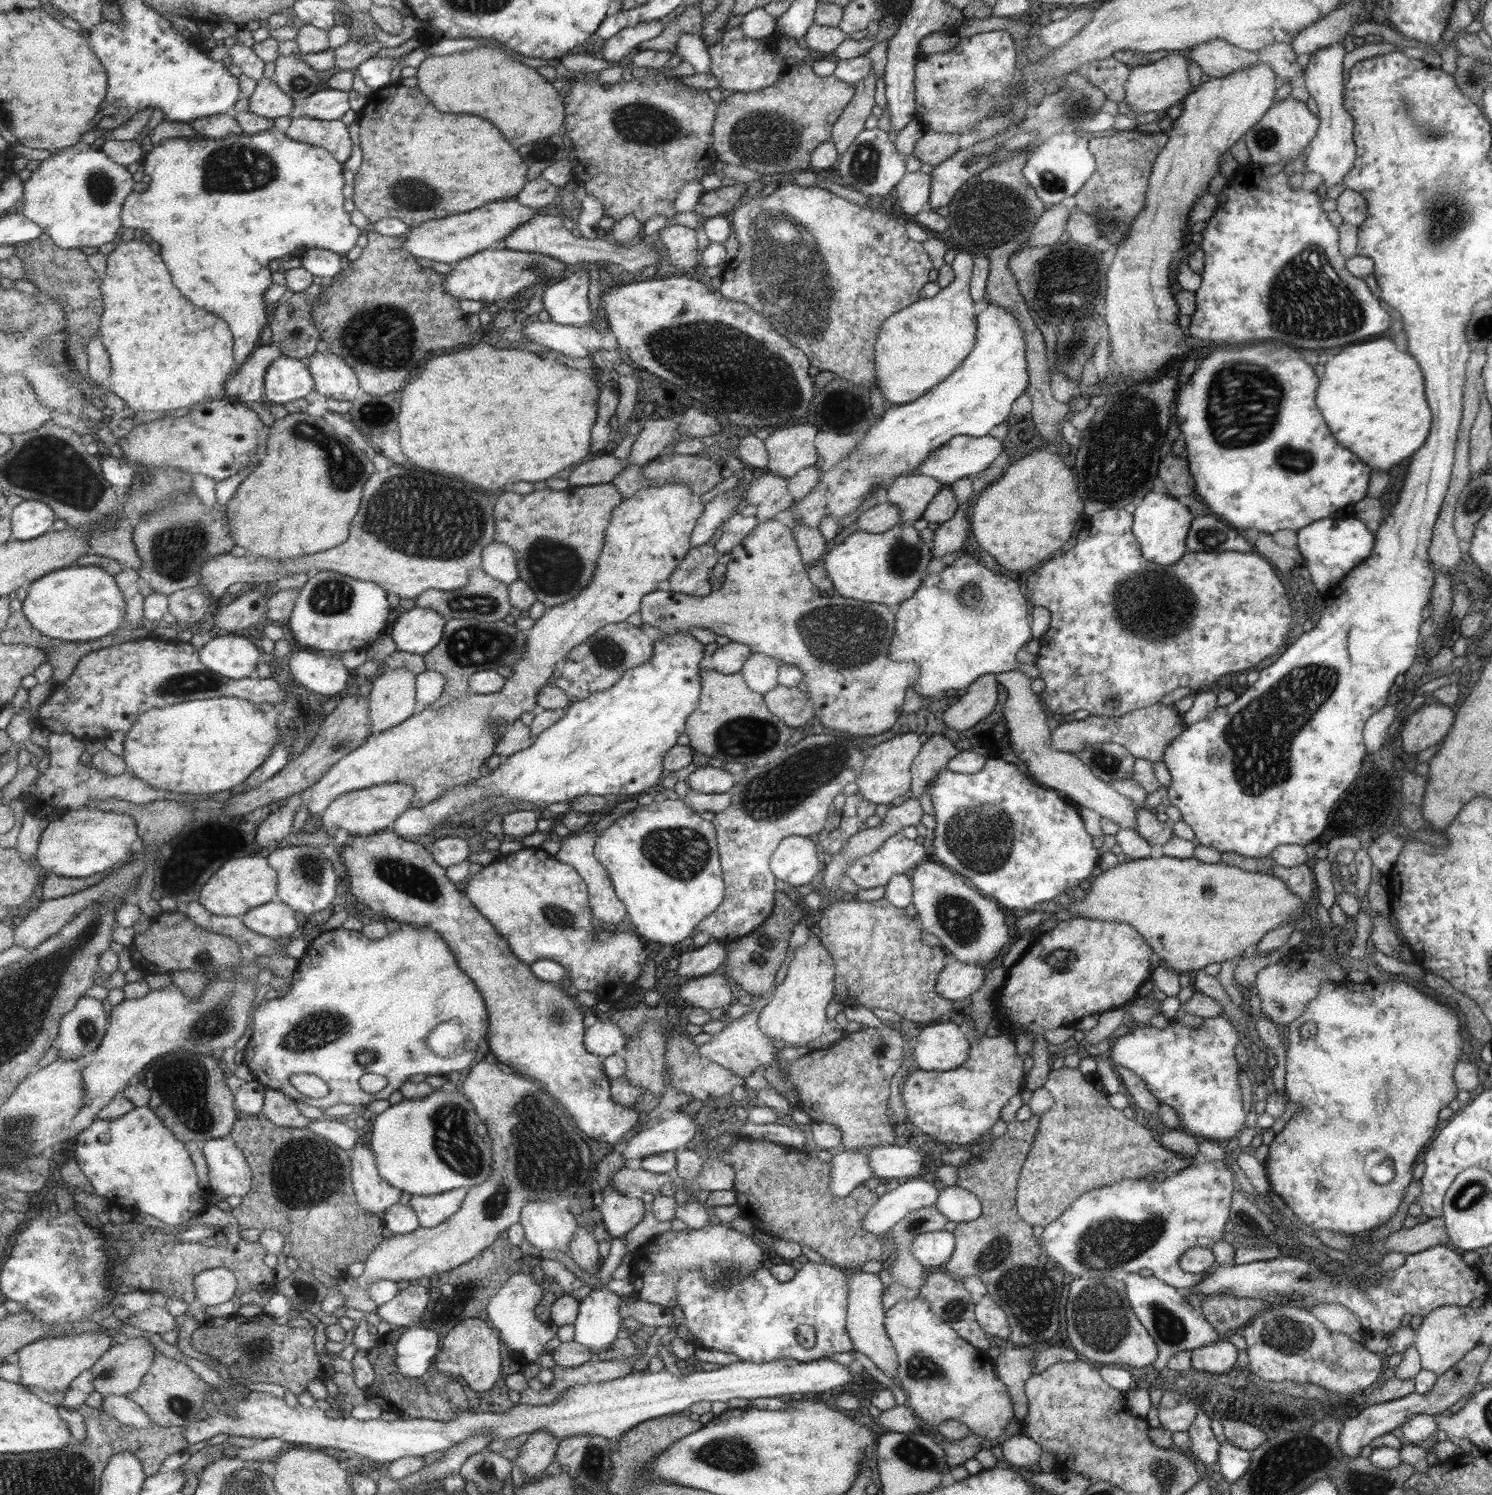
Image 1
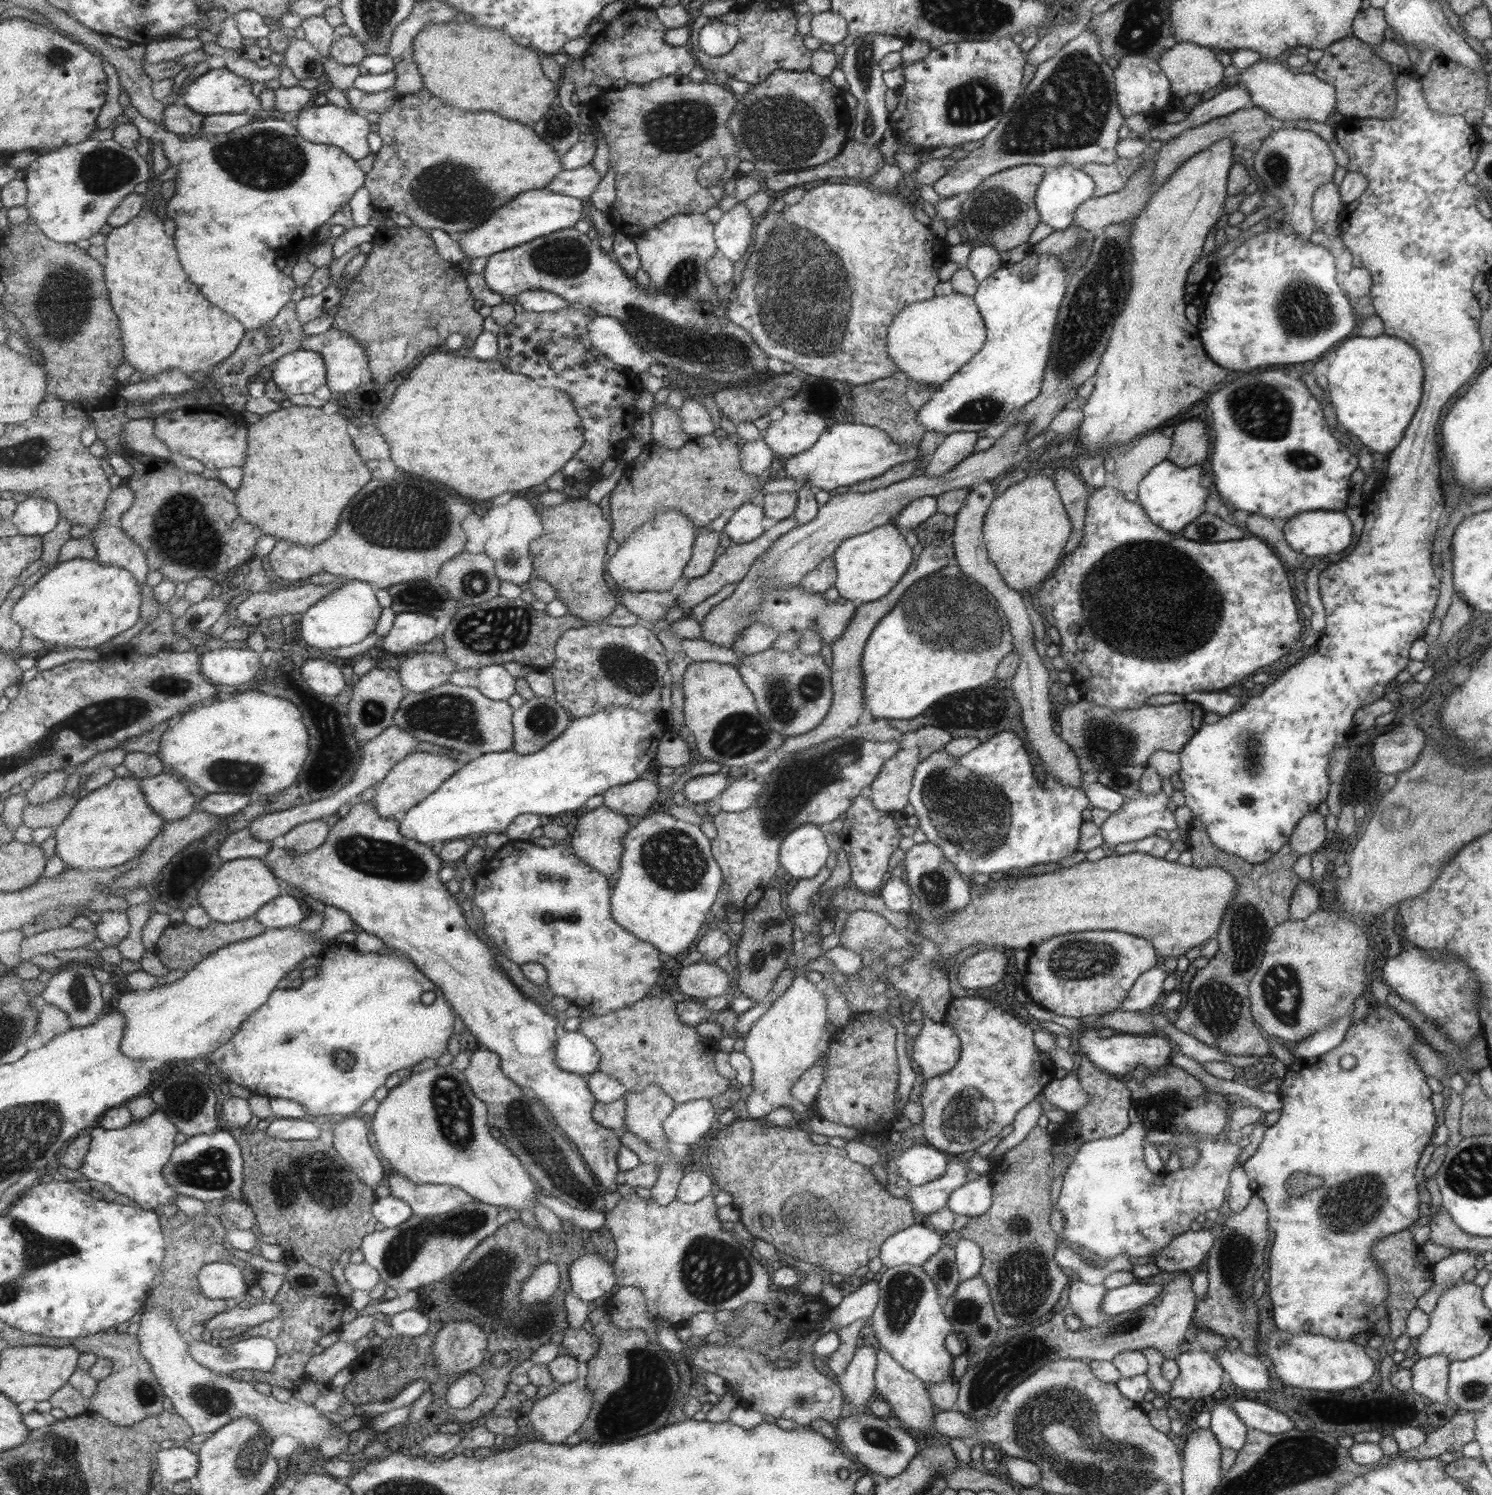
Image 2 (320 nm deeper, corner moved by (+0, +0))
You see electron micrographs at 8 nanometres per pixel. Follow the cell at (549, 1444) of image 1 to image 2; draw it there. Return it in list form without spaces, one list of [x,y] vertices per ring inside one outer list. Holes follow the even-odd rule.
[[[574,1382],[573,1384],[565,1383],[550,1395],[538,1400],[524,1420],[530,1422],[533,1428],[542,1433],[541,1440],[549,1444],[561,1444],[569,1436],[573,1436],[575,1433],[578,1434],[580,1428],[589,1418],[594,1402],[595,1395],[590,1391],[590,1388]]]

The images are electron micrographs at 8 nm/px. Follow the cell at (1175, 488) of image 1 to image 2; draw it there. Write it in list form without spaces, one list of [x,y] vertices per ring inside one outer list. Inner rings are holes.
[[[1182,420],[1177,422],[1172,434],[1172,449],[1167,453],[1166,459],[1179,468],[1198,464],[1207,458],[1209,450],[1209,436],[1205,423],[1199,420]]]

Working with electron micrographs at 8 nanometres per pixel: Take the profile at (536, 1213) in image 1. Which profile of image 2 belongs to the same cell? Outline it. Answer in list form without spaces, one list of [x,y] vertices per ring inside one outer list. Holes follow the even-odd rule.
[[[434,1066],[433,1068],[425,1069],[419,1073],[413,1073],[413,1076],[409,1076],[409,1080],[405,1080],[403,1084],[399,1084],[397,1088],[393,1088],[388,1092],[388,1095],[379,1103],[377,1111],[374,1113],[374,1119],[372,1120],[372,1131],[376,1137],[378,1144],[377,1151],[379,1155],[389,1162],[393,1171],[403,1174],[411,1182],[415,1184],[441,1184],[452,1185],[453,1187],[459,1187],[466,1190],[471,1196],[474,1196],[477,1200],[483,1203],[490,1204],[494,1207],[507,1207],[519,1210],[526,1208],[532,1212],[536,1211],[536,1206],[543,1201],[539,1197],[539,1186],[533,1184],[533,1176],[527,1171],[517,1156],[509,1149],[501,1138],[494,1138],[491,1136],[491,1130],[489,1130],[489,1124],[487,1124],[487,1110],[488,1106],[481,1099],[479,1099],[474,1093],[467,1081],[465,1071],[457,1070],[455,1066]]]

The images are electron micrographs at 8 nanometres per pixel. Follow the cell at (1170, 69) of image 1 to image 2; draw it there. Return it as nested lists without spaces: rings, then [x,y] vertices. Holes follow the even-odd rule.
[[[1177,41],[1157,59],[1159,68],[1171,82],[1171,92],[1181,99],[1185,94],[1201,94],[1217,86],[1223,78],[1223,66],[1209,47]]]

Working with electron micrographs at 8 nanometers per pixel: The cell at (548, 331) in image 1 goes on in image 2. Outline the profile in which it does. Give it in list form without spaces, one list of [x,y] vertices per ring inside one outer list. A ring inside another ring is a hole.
[[[595,316],[590,323],[589,336],[595,346],[617,364],[636,373],[650,370],[652,362],[647,352],[615,317]]]

